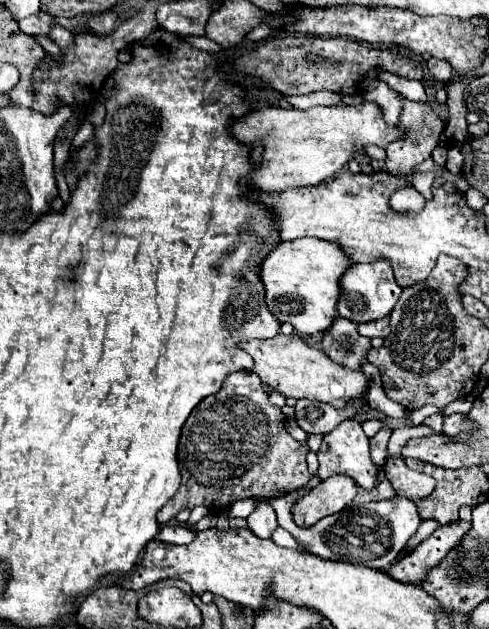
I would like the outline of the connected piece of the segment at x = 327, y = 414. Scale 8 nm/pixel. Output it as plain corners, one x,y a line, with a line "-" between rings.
299,399
297,405
295,405
295,419
297,419
297,425
305,433
309,433
309,435
313,435
313,433
325,435
325,433
333,431
335,425
339,425
341,421
355,417
361,409
363,409
363,405
359,401
349,403
345,409
339,411
339,409
333,409
327,403

